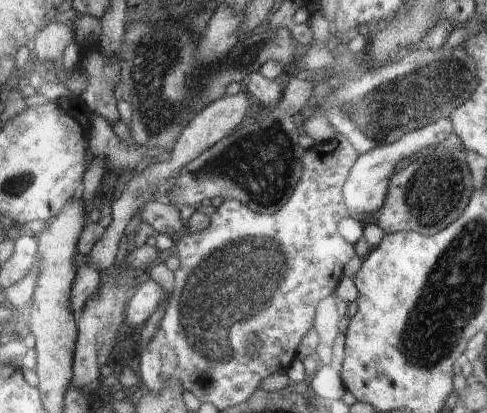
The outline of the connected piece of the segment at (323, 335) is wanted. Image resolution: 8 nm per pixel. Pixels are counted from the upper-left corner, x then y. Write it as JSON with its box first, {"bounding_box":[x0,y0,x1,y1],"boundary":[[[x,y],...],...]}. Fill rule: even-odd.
{"bounding_box":[313,294,342,365],"boundary":[[[335,294],[322,298],[314,313],[313,326],[318,333],[318,347],[316,356],[320,358],[322,365],[329,365],[332,360],[332,347],[335,339],[340,335],[338,323],[342,317],[338,303],[340,299]]]}

